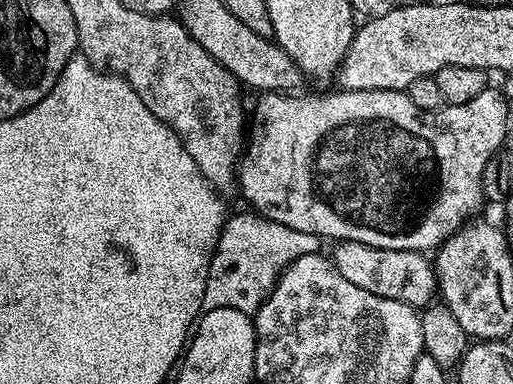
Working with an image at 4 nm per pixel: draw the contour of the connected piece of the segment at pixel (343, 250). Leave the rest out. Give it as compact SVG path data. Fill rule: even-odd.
M343 240L333 246L336 247L330 253L330 260L336 270L342 272L350 284L358 284L358 288L366 288L374 292L374 296L405 302L413 308L423 308L437 297L436 267L427 253L418 250L383 250L370 244Z

